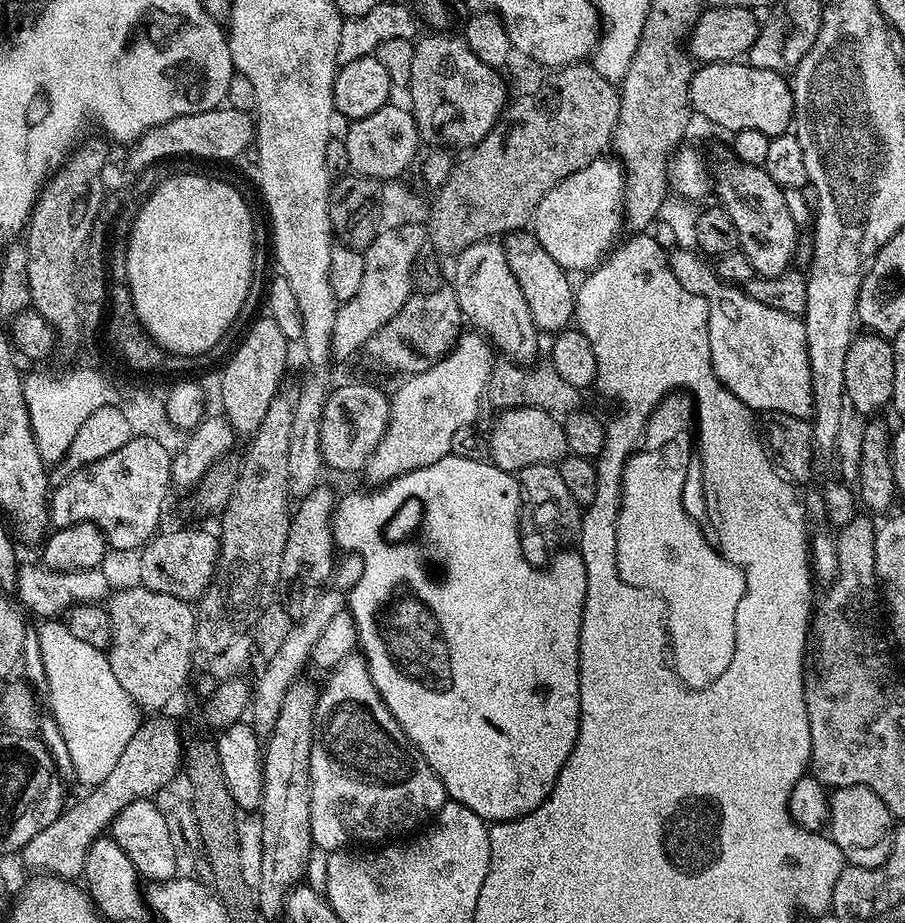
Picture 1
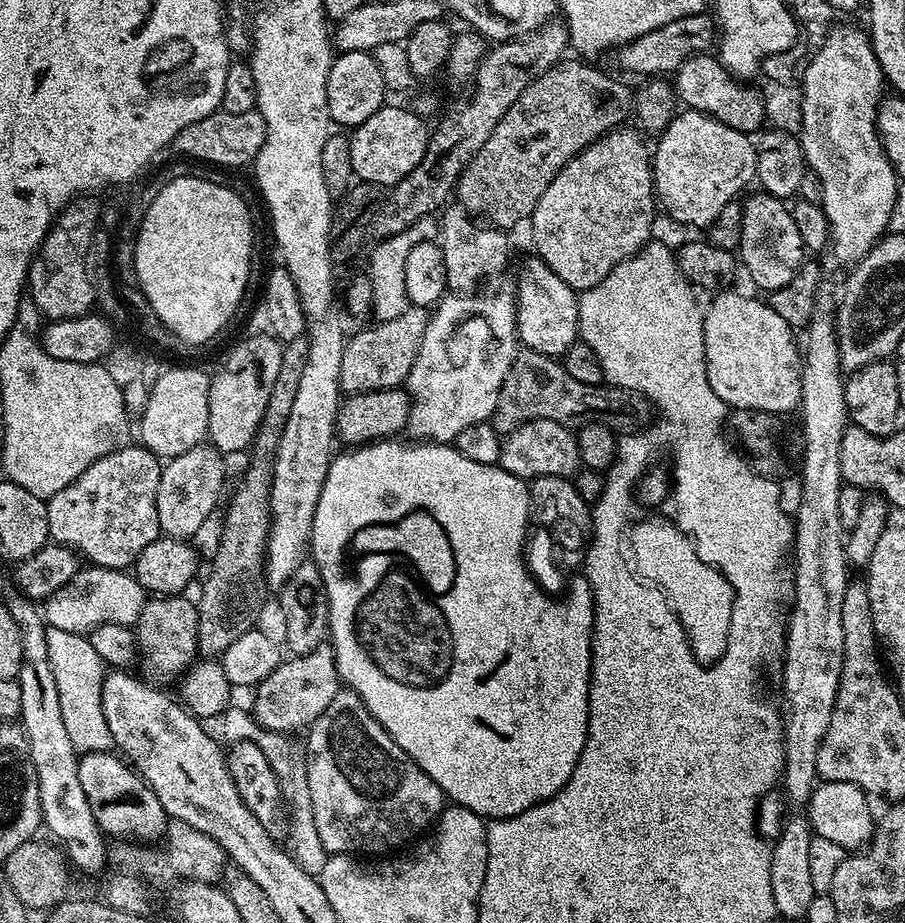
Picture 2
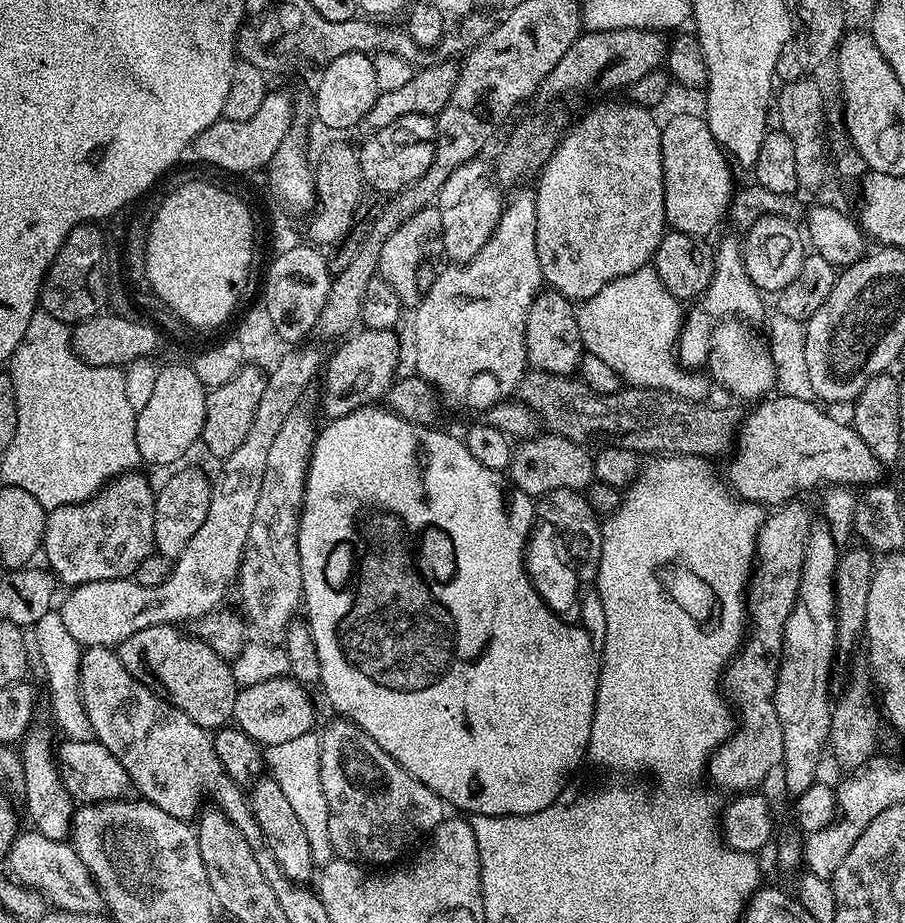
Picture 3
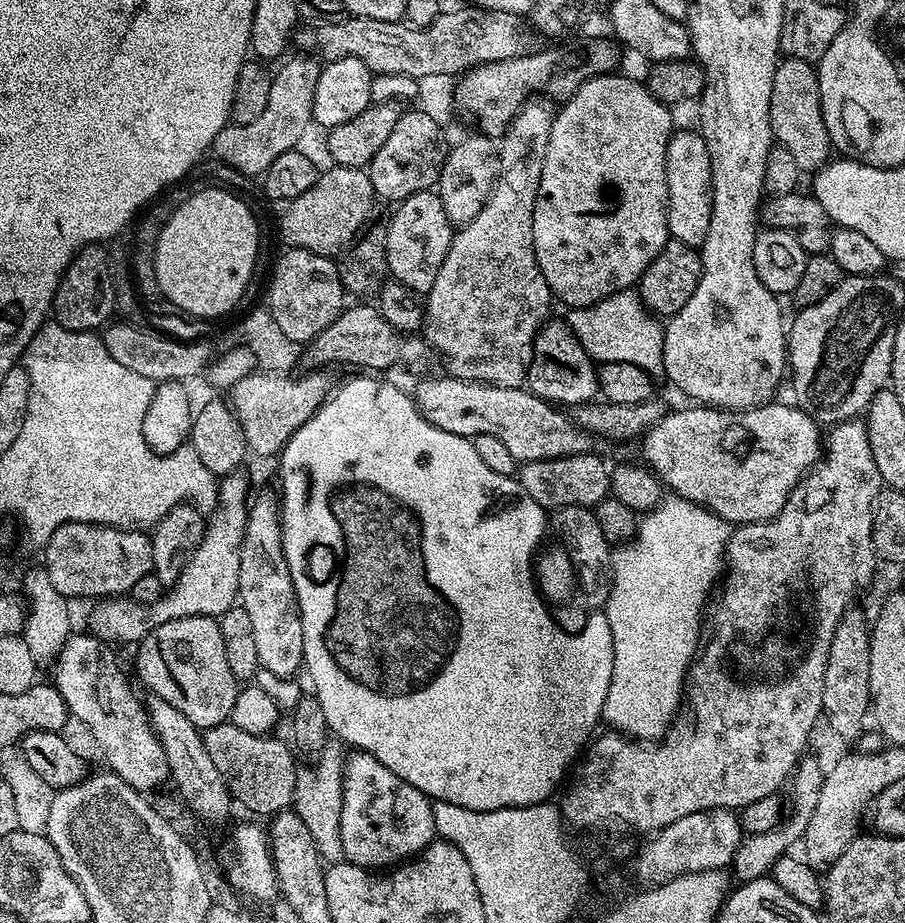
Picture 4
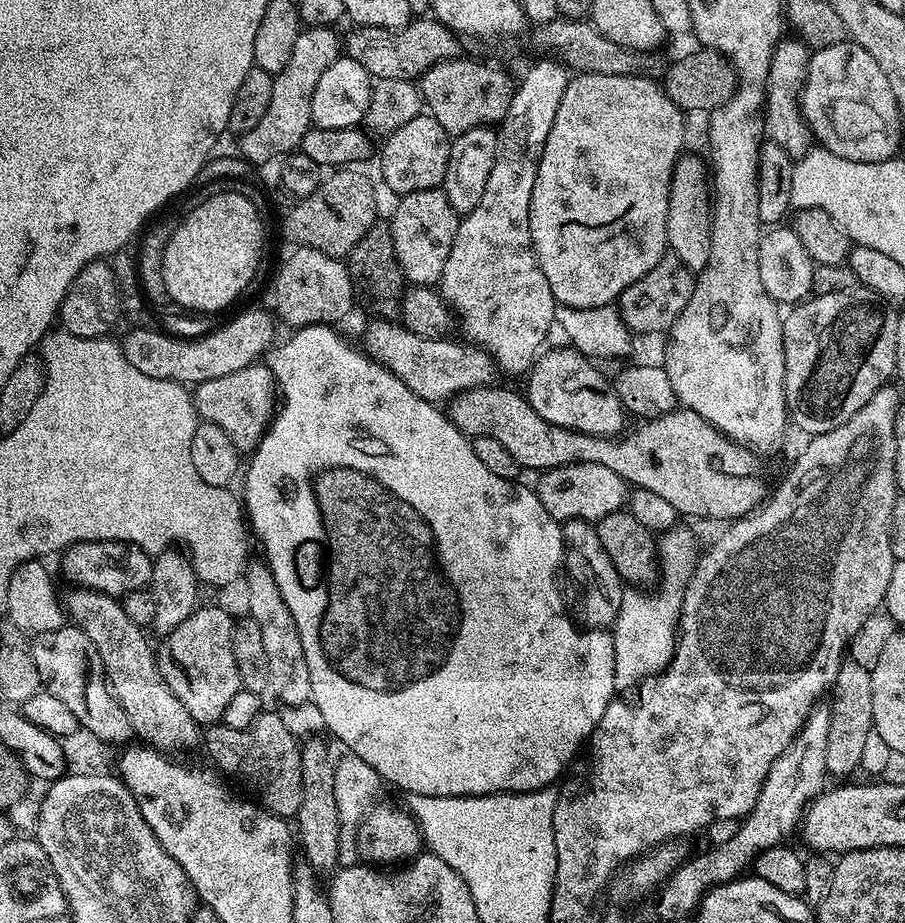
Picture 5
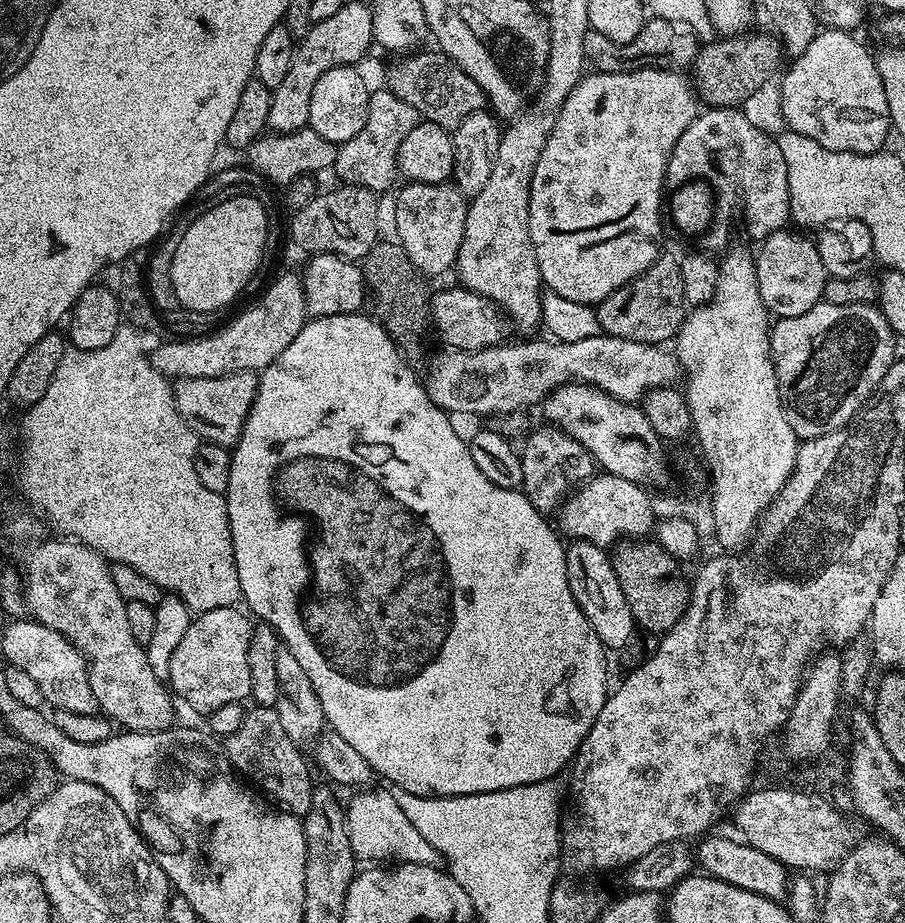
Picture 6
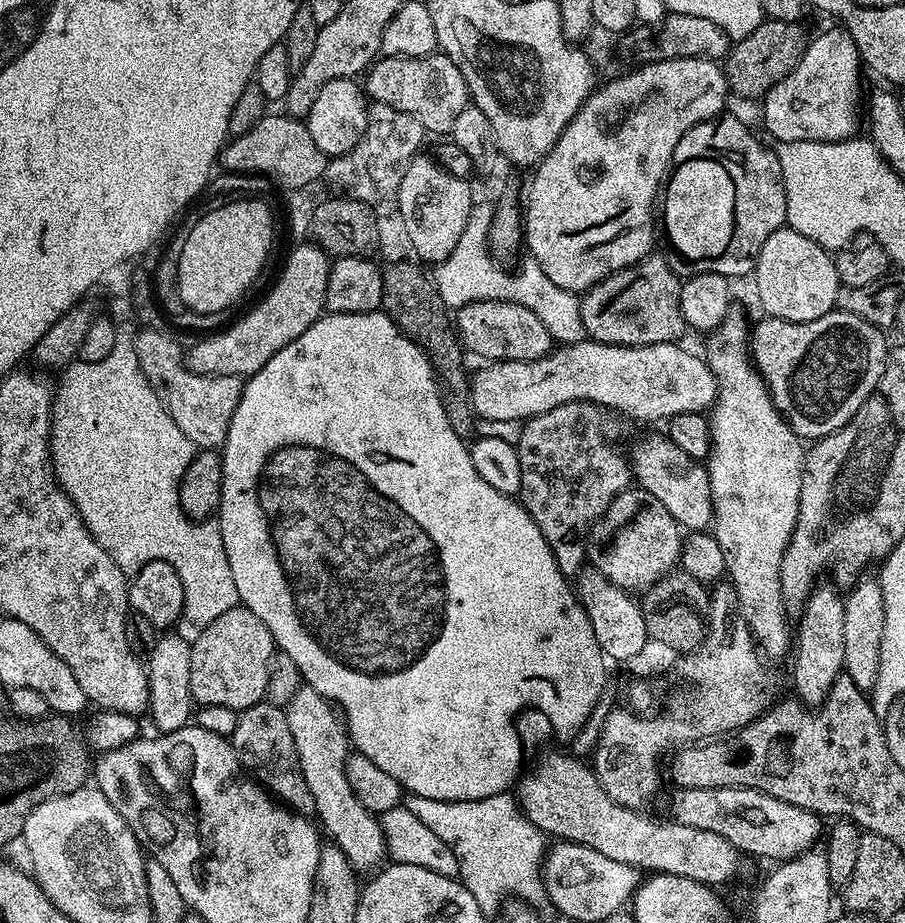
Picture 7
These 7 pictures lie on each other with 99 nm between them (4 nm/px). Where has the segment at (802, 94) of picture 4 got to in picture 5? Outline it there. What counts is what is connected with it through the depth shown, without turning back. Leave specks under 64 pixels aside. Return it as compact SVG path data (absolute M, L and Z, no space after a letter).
M794 36L783 37L775 46L767 70L765 87L765 110L763 112L765 137L786 150L794 160L800 159L814 144L814 137L809 130L800 110L800 94L804 88L808 73L811 51L804 42Z

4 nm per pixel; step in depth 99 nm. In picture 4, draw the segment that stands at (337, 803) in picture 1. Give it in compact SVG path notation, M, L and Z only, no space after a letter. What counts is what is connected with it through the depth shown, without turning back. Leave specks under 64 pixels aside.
M352 750L345 755L343 787L341 840L347 863L384 870L411 861L437 839L430 797L398 778L394 770L386 770L370 753Z

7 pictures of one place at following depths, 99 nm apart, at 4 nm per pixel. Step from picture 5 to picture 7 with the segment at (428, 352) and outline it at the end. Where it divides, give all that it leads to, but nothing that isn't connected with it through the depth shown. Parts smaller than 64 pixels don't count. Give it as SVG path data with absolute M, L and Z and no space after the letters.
M585 338L576 344L557 347L537 360L497 360L484 366L477 376L471 377L472 408L484 420L517 422L531 420L538 414L546 414L546 410L554 410L554 406L562 406L575 400L589 400L621 417L629 416L644 424L651 420L667 422L673 416L687 412L707 413L716 403L716 376L703 355L695 356L682 345L683 343L673 342L650 346L614 346Z

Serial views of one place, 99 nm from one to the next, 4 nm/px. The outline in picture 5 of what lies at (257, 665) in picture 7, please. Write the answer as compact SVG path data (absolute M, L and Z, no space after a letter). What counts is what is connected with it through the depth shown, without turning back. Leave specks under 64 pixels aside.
M204 606L197 607L194 614L190 614L190 618L186 618L186 622L182 622L182 626L178 626L173 632L167 633L163 637L164 640L158 644L158 655L156 657L156 665L162 674L162 678L166 682L166 686L170 686L170 690L174 690L174 698L178 698L178 702L182 702L186 706L186 710L190 710L190 714L196 719L196 723L201 726L215 724L223 721L224 711L226 705L229 704L230 698L234 698L234 694L238 694L242 689L240 687L240 679L238 678L238 662L234 662L234 630L236 625L234 623L234 616L231 616L224 608L204 608Z

